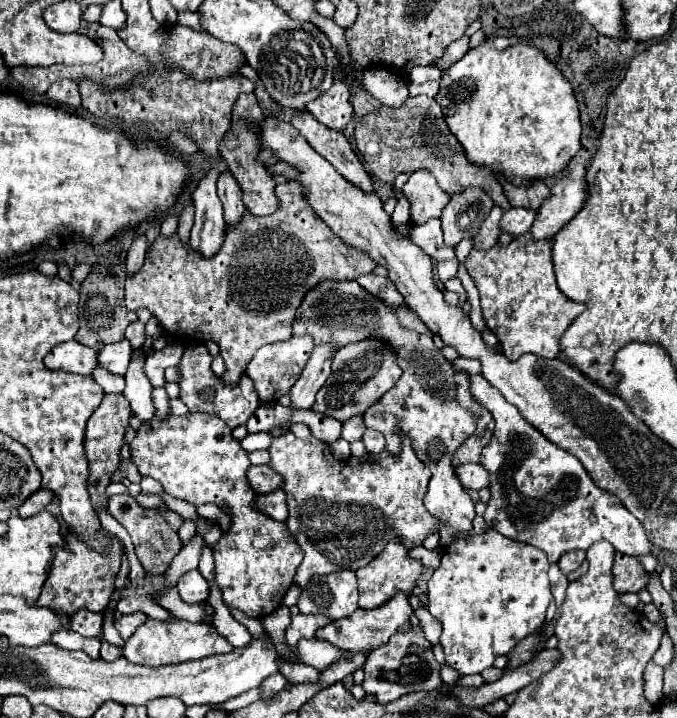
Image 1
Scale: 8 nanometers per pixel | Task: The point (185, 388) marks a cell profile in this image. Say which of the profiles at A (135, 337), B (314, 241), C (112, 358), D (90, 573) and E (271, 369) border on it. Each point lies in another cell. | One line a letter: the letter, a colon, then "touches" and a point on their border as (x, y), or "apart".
A: apart
B: touches (230, 385)
C: apart
D: apart
E: touches (254, 388)

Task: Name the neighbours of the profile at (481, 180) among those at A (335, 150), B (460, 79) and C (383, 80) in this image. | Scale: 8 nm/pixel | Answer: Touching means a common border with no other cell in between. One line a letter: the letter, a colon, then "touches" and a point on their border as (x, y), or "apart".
A: touches (363, 162)
B: touches (460, 142)
C: touches (395, 106)

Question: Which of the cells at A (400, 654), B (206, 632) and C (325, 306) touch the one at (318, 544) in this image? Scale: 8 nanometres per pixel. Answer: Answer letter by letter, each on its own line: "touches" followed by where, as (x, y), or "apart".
A: apart
B: apart
C: touches (428, 480)

